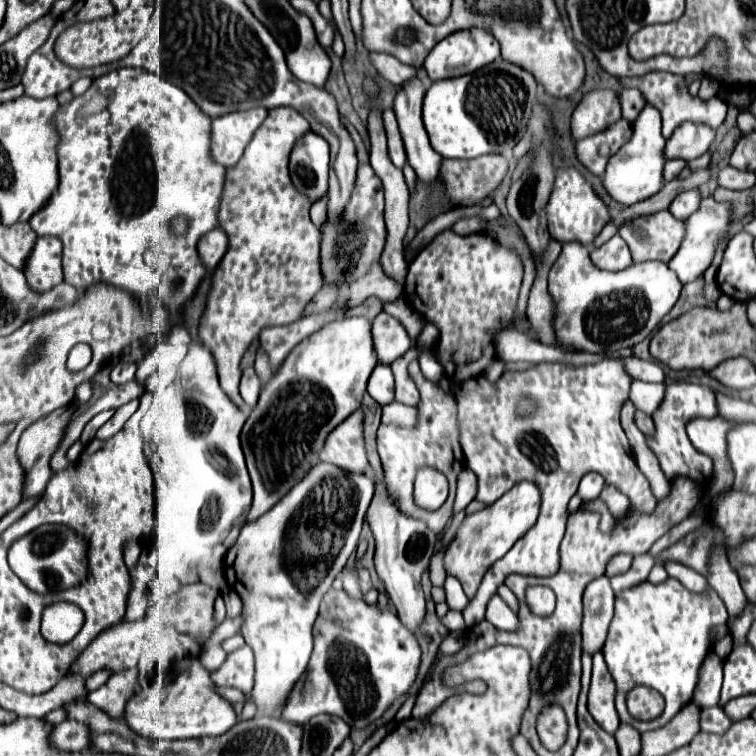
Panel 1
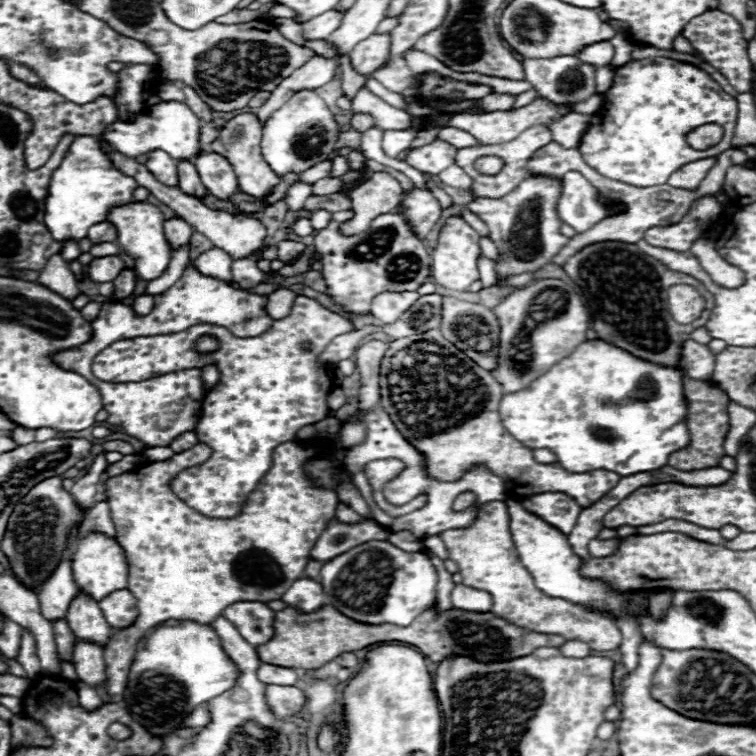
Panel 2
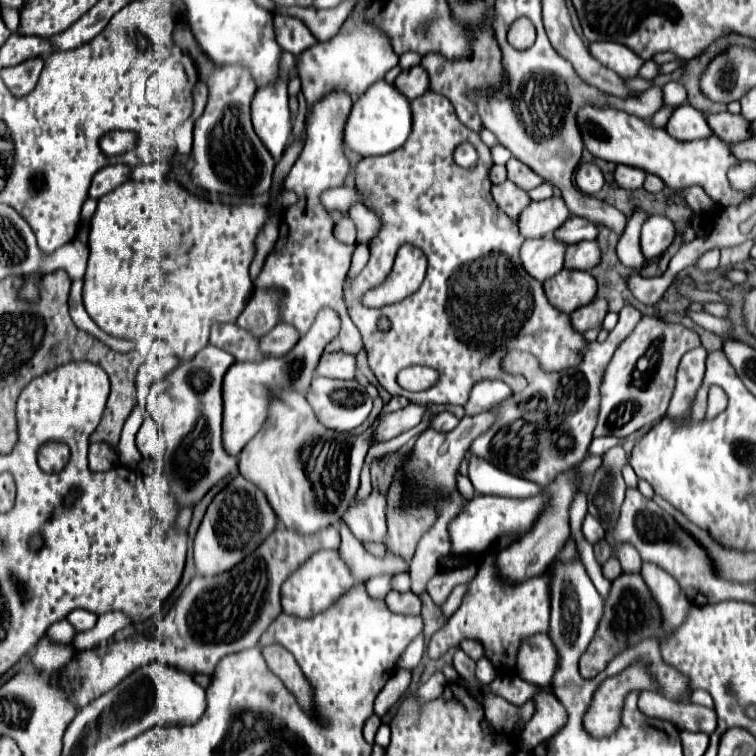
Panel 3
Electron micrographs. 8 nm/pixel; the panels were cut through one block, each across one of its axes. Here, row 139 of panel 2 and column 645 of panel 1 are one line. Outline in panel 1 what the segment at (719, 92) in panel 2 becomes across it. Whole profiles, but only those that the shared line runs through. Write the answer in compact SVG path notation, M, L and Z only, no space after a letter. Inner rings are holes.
M668 578L656 586L644 582L616 594L616 612L602 654L618 688L616 710L620 722L630 724L644 734L666 726L686 704L690 704L702 662L712 650L712 630L726 624L726 618L724 602L714 588L708 586L702 594L694 594L676 578ZM640 684L658 690L666 700L662 716L652 722L638 722L624 708L626 692Z

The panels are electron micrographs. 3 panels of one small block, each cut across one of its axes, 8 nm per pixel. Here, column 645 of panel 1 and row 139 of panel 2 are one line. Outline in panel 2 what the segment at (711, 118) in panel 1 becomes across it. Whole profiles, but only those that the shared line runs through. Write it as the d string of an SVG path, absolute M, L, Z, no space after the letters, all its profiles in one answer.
M76 136L60 168L52 174L52 182L48 186L48 200L44 206L44 224L52 232L52 238L56 242L78 242L86 238L90 226L106 220L106 214L112 206L130 202L136 188L136 180L114 168L108 156L100 150L100 144L94 136Z

